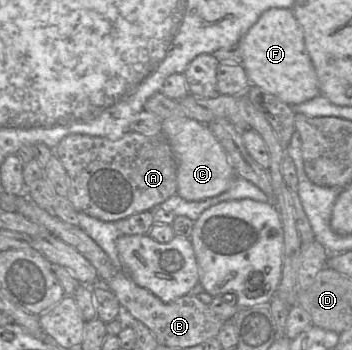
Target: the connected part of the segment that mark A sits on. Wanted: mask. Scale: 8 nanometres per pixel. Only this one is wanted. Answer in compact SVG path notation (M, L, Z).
M128 131L118 140L71 134L64 137L53 150L70 179L67 199L77 212L83 212L99 220L116 222L139 212L151 211L177 193L177 162L162 132L146 136Z

